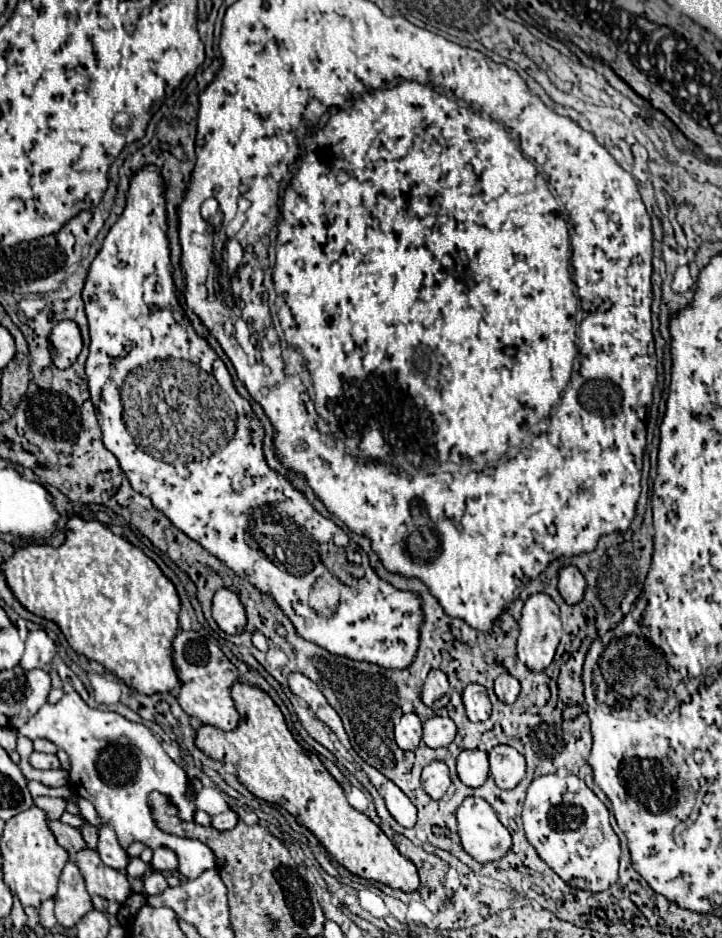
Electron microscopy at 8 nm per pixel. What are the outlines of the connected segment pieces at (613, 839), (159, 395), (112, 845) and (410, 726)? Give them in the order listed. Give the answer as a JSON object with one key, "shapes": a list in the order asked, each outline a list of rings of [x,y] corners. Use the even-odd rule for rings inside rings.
{"shapes":[[[[547,774],[547,776],[535,778],[527,788],[527,800],[523,804],[521,818],[523,818],[525,836],[533,844],[541,860],[551,870],[555,870],[571,888],[603,892],[617,882],[619,856],[621,856],[619,838],[609,824],[607,806],[593,794],[591,788],[587,788],[587,784],[581,778],[573,774]]],[[[147,166],[133,176],[127,206],[95,256],[83,288],[91,330],[85,372],[107,450],[117,456],[133,490],[151,498],[153,506],[181,532],[225,562],[237,576],[245,578],[261,592],[271,594],[289,616],[299,636],[337,656],[371,662],[383,668],[407,668],[417,652],[419,626],[423,622],[419,596],[415,592],[401,592],[389,582],[383,582],[369,566],[367,554],[351,542],[333,520],[323,518],[287,478],[277,476],[267,466],[259,418],[253,414],[249,402],[237,394],[225,364],[209,344],[195,334],[191,322],[179,308],[169,268],[165,230],[163,180],[155,166]],[[123,424],[133,436],[133,442],[123,442]],[[347,546],[353,548],[347,560],[357,564],[357,568],[349,568],[353,582],[347,582],[343,574],[347,572],[347,568],[343,570],[343,550],[347,552]],[[319,566],[327,568],[341,582],[341,602],[329,618],[317,614],[309,606],[309,590],[317,580]]],[[[109,826],[99,828],[99,846],[97,846],[97,852],[99,852],[101,860],[109,868],[115,868],[115,870],[125,870],[127,864],[131,862],[129,854],[125,852],[125,848],[121,848],[121,844],[117,840],[117,834]]],[[[403,714],[395,726],[395,740],[401,750],[415,750],[421,744],[421,720],[417,714]]]]}

